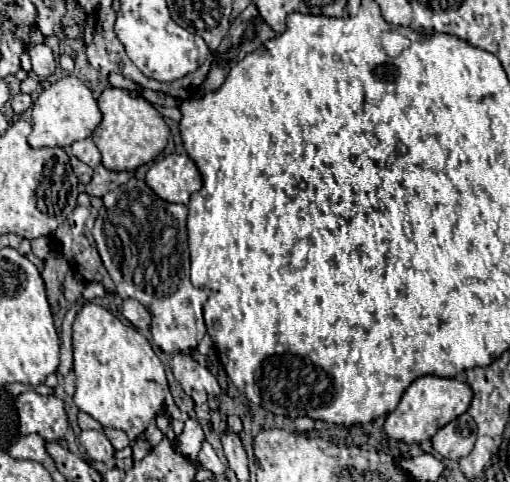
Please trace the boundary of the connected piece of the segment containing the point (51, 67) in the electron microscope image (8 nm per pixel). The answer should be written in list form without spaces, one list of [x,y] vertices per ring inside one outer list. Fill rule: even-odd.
[[[37,44],[33,48],[29,48],[31,54],[31,64],[33,64],[33,72],[39,78],[47,78],[55,72],[55,60],[51,54],[51,48],[45,44]]]

